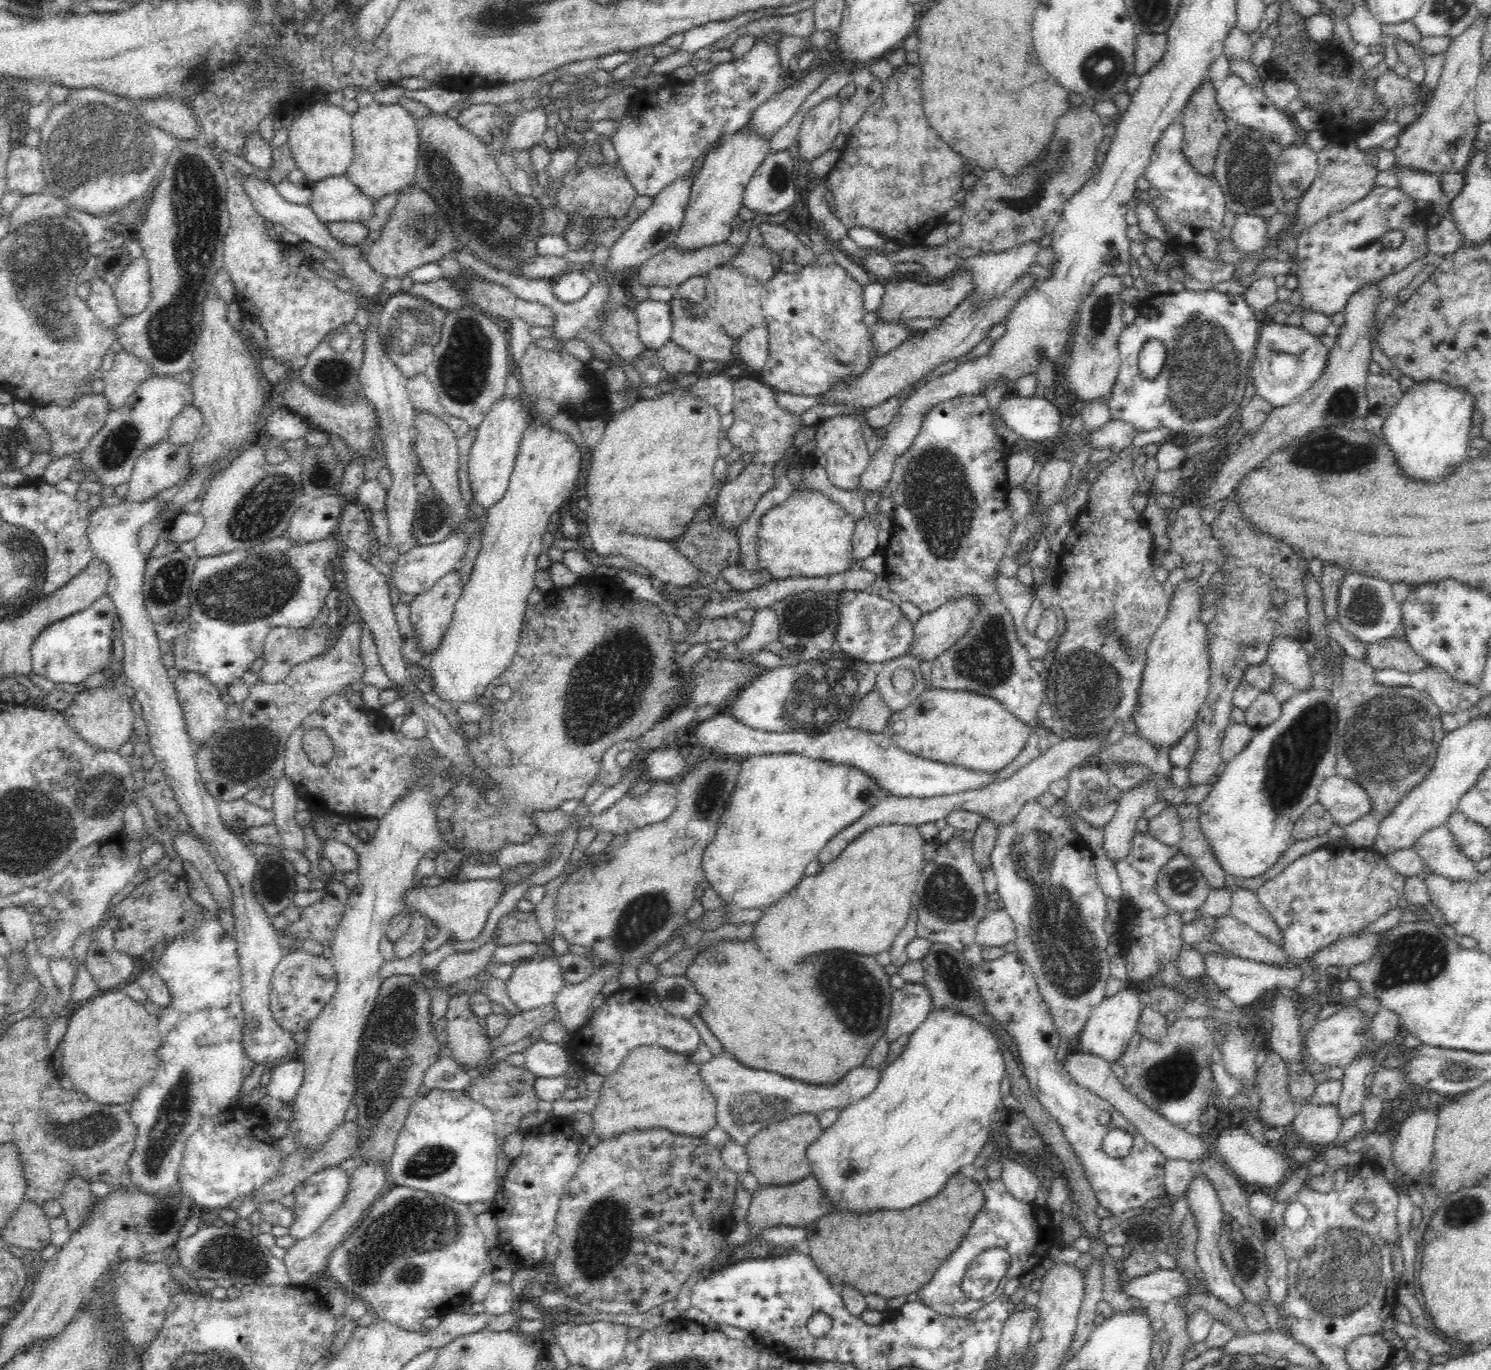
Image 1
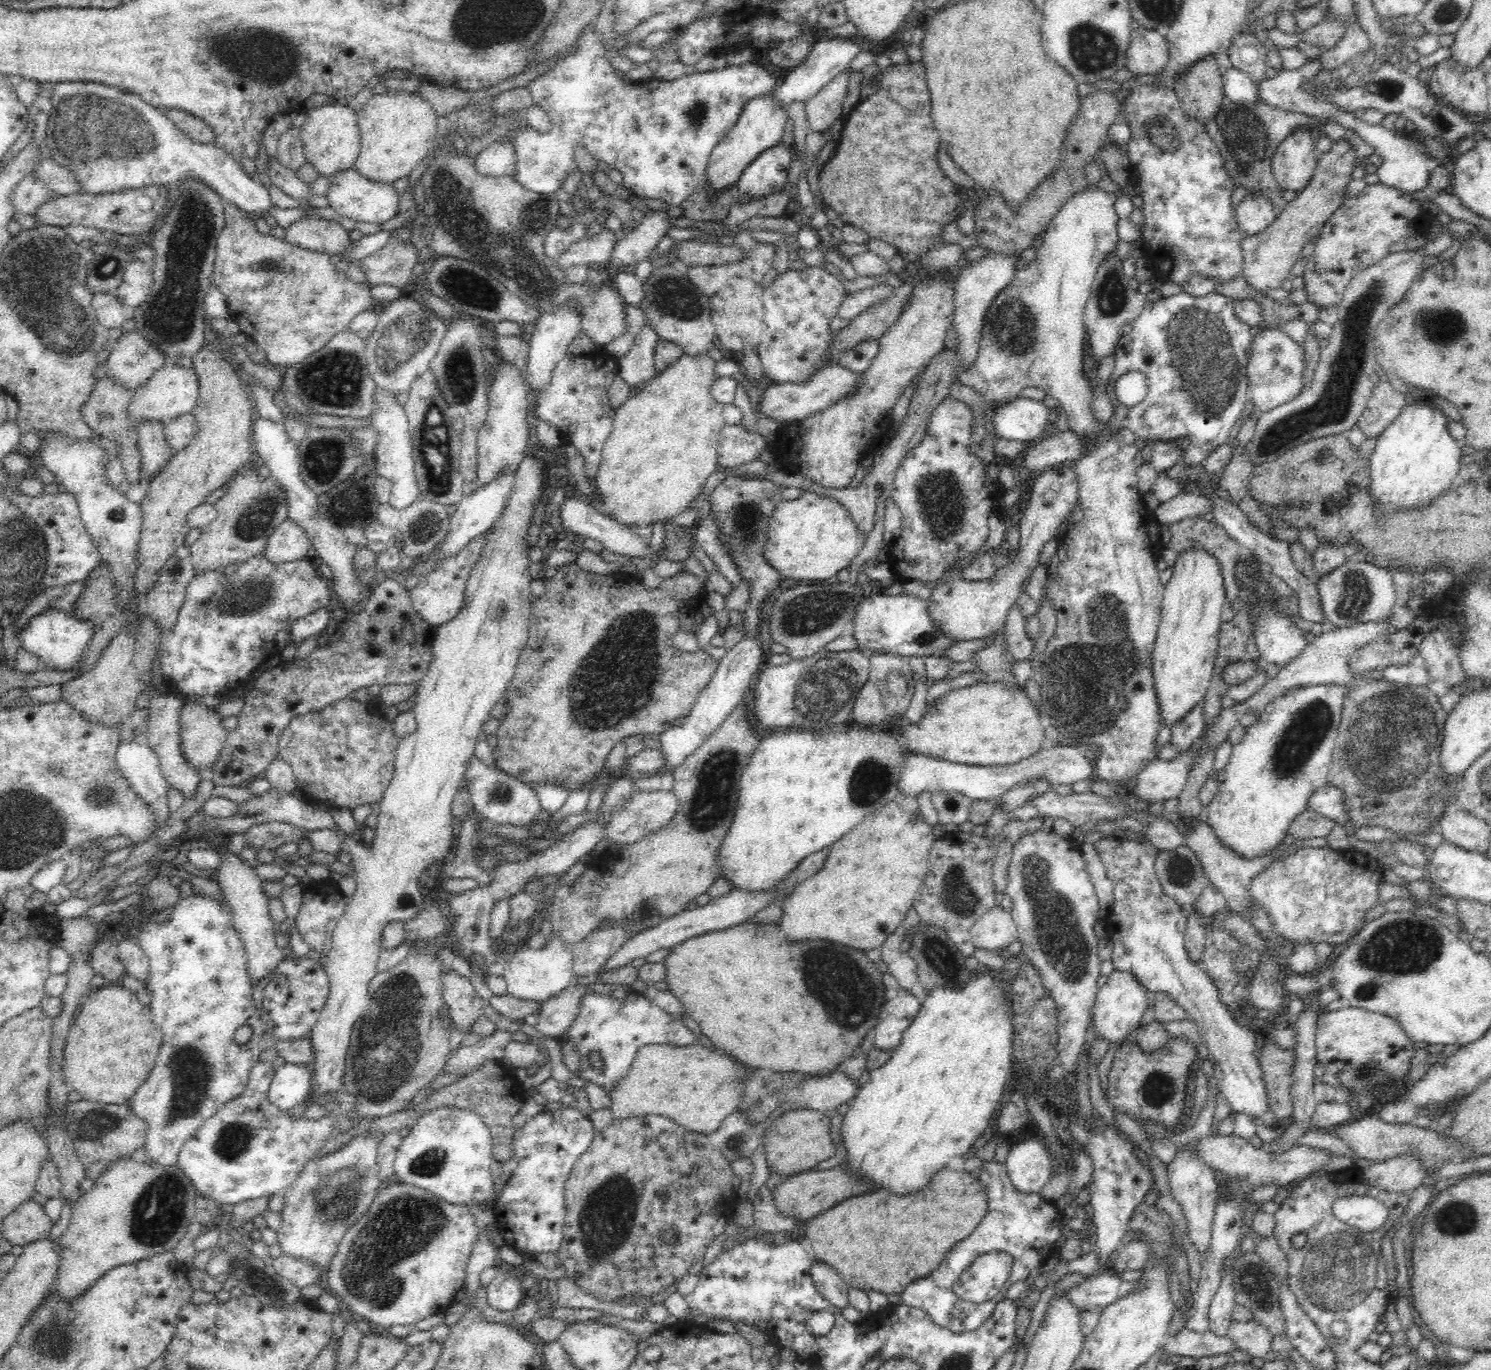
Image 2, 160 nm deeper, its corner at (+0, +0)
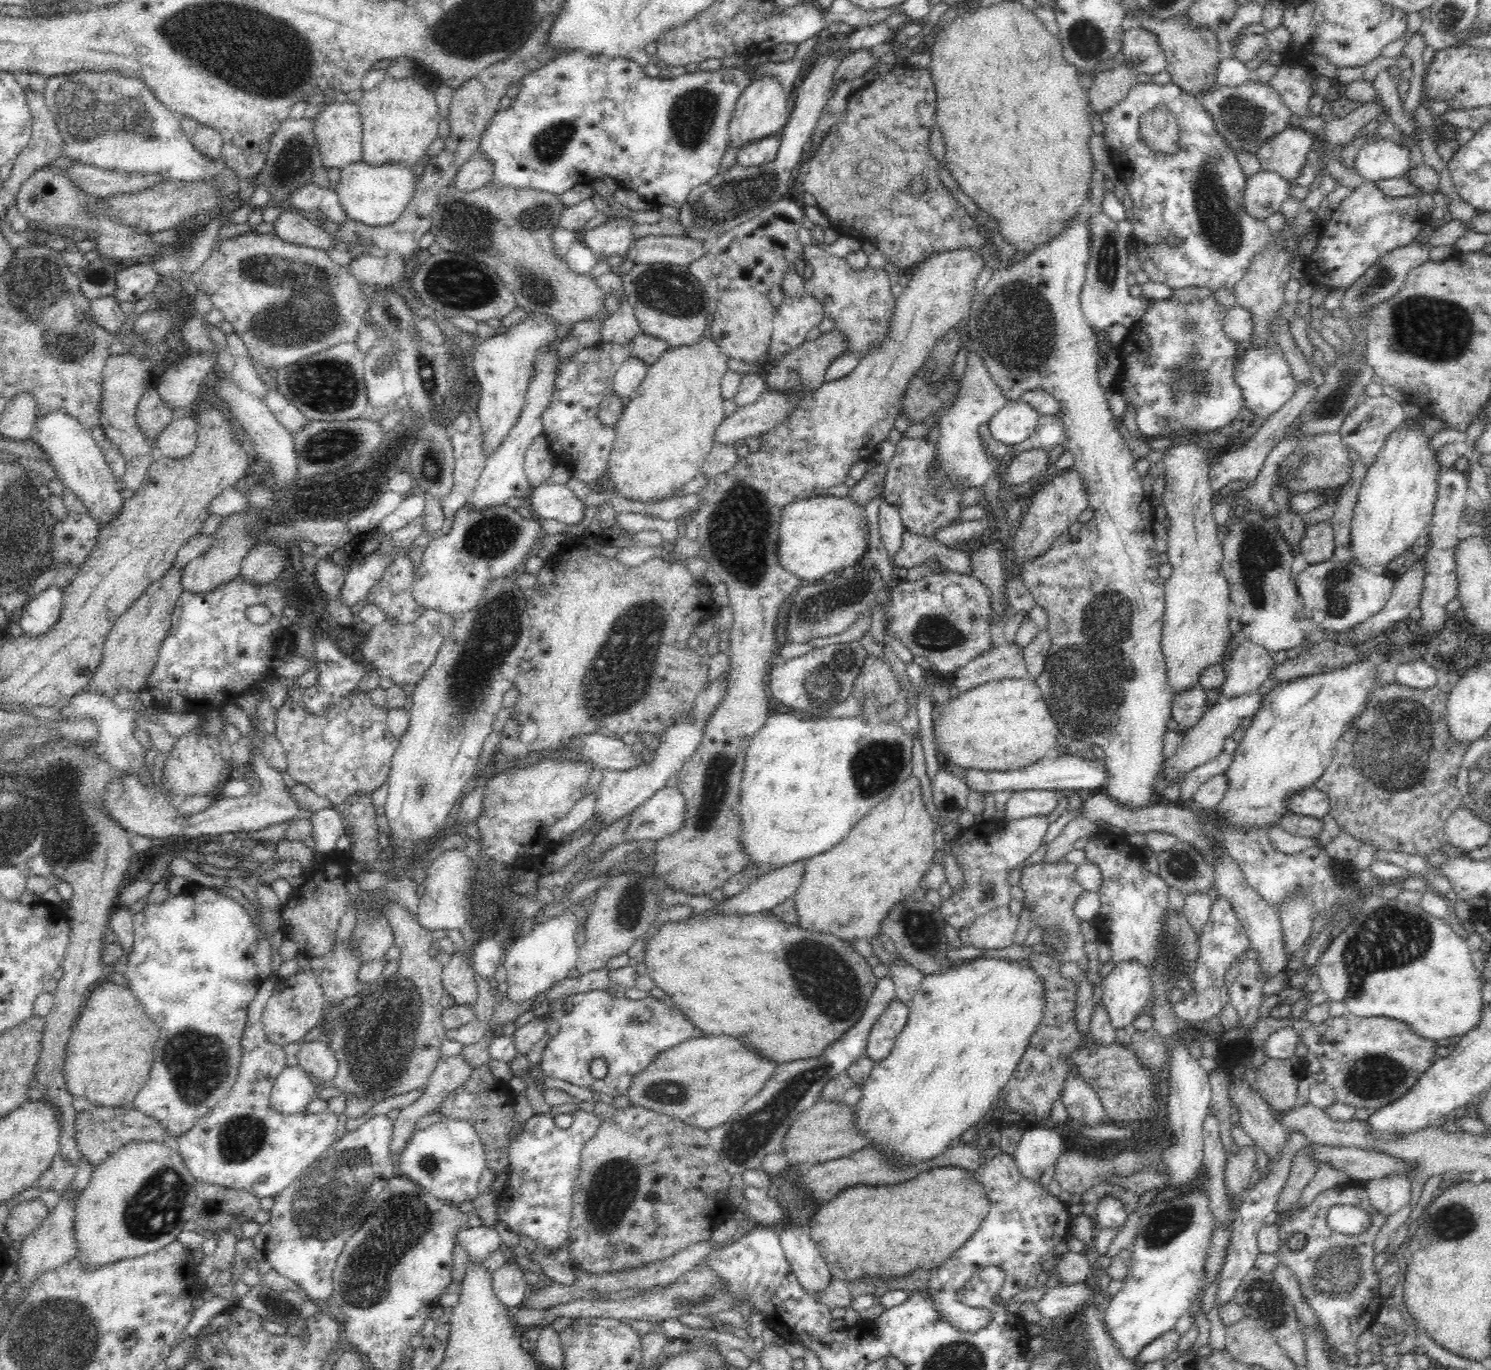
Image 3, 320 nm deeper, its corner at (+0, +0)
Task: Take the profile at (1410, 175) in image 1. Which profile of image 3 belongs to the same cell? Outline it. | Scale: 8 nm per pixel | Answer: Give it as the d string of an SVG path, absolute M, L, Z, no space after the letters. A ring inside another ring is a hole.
M1371 138L1359 149L1352 168L1371 181L1398 178L1410 168L1410 149L1384 138Z

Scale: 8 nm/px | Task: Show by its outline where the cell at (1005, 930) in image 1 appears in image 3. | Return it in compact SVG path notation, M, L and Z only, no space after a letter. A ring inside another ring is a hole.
M1009 905L996 907L974 920L968 928L968 944L982 951L1009 947L1014 943L1018 923Z

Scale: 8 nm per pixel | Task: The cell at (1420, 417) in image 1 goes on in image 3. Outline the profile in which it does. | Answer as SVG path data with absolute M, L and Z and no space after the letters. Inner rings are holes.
M1400 425L1386 440L1386 444L1367 468L1351 519L1349 544L1352 562L1364 569L1381 571L1387 564L1406 552L1430 524L1432 508L1436 502L1436 474L1440 466L1436 463L1434 450L1428 446L1429 437L1420 428Z

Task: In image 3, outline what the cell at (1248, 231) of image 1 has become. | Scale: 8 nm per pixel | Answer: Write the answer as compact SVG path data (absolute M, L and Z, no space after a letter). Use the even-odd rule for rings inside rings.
M1260 169L1247 176L1243 206L1258 220L1265 220L1281 212L1284 200L1288 198L1291 183L1277 172Z

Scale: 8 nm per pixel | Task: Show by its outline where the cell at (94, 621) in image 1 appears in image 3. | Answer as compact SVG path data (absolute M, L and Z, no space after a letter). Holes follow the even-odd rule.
M51 585L24 604L18 622L26 634L40 636L48 632L60 618L63 590Z

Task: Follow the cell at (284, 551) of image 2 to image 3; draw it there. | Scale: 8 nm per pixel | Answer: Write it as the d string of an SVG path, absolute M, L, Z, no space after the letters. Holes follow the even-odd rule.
M258 542L240 564L237 576L249 584L270 583L282 572L284 556L288 556L288 552L284 547L278 548L275 542Z

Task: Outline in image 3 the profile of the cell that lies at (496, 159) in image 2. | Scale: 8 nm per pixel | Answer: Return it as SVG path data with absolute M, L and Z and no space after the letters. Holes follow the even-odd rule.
M476 152L458 168L450 185L462 192L470 192L482 188L490 180L492 180L492 162Z

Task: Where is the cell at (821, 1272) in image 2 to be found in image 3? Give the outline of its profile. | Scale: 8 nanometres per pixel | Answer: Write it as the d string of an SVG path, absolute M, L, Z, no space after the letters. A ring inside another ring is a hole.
M780 1228L775 1231L782 1245L790 1271L806 1293L824 1291L830 1284L831 1273L822 1259L815 1242L798 1228Z

